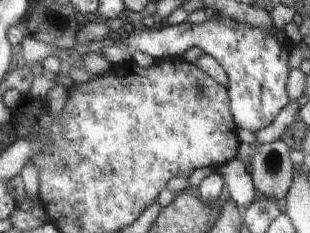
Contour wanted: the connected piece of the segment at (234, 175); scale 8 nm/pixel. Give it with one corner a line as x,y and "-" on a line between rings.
235,158
216,169
226,183
226,195
245,211
256,203
257,188
254,186
251,174
243,161

